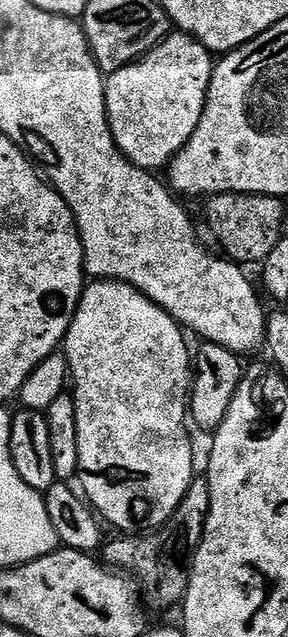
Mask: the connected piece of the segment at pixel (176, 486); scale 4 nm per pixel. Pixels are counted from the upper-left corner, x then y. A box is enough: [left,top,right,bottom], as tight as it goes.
[61,281,196,533]

